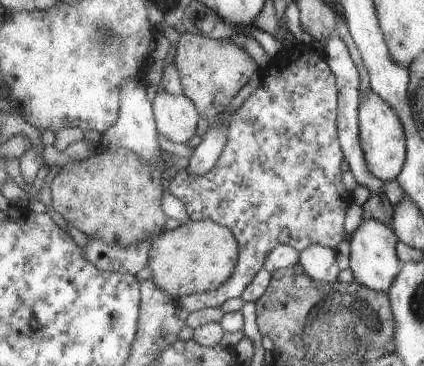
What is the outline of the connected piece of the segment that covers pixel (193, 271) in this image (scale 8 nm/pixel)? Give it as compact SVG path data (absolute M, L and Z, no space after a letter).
M191 220L174 229L163 231L151 244L148 266L153 271L151 279L176 299L194 294L208 292L222 286L227 278L232 276L240 256L239 242L235 234L227 226L215 223L213 220Z

